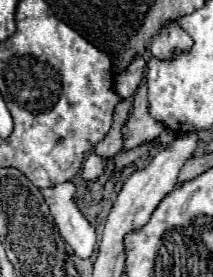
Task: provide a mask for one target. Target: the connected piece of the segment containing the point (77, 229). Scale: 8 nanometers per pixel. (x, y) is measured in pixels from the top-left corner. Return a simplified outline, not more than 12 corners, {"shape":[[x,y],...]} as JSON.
{"shape":[[62,182],[42,194],[66,244],[90,258],[94,226],[74,204],[76,186]]}

